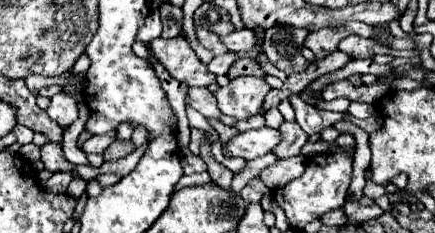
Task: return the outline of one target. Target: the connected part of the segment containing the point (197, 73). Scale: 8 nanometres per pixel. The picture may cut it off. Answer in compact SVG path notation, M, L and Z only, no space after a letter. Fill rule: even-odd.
M184 36L172 40L164 38L152 40L152 52L166 66L172 78L188 86L210 86L212 82L216 82L216 74L212 74L200 62L200 58L194 54Z

